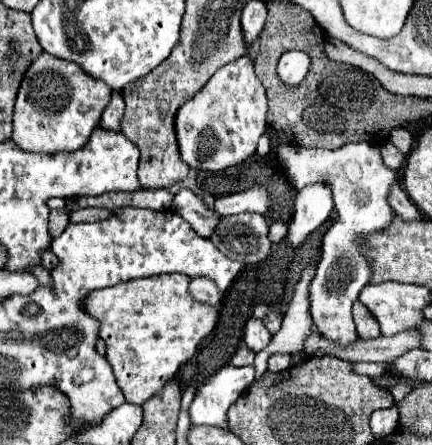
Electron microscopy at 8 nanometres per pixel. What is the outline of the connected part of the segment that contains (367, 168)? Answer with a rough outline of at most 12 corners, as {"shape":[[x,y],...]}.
{"shape":[[368,142],[282,144],[294,188],[326,180],[340,216],[310,284],[320,334],[354,342],[372,270],[356,238],[390,224],[398,182]]}

